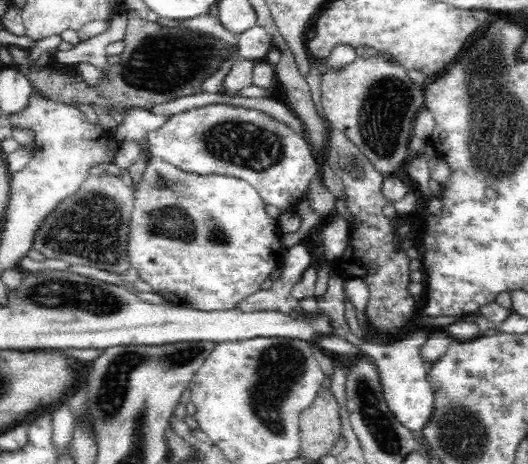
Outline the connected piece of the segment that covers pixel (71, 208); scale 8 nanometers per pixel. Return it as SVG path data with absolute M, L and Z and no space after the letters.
M95 171L75 194L65 197L44 218L34 236L33 250L47 259L123 275L132 268L127 258L127 236L133 208L133 192L121 181L121 176L99 175Z

